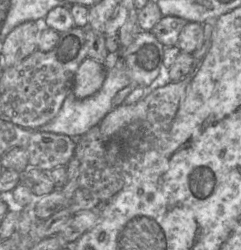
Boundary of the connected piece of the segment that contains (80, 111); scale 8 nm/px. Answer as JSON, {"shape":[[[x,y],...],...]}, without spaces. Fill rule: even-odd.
{"shape":[[[118,60],[112,69],[107,70],[104,83],[95,94],[84,99],[78,99],[72,92],[68,93],[58,114],[47,124],[33,130],[64,134],[73,138],[79,138],[81,135],[88,132],[92,127],[99,125],[108,112],[113,109],[114,96],[121,89],[131,83],[132,80],[125,70],[123,60]]]}

